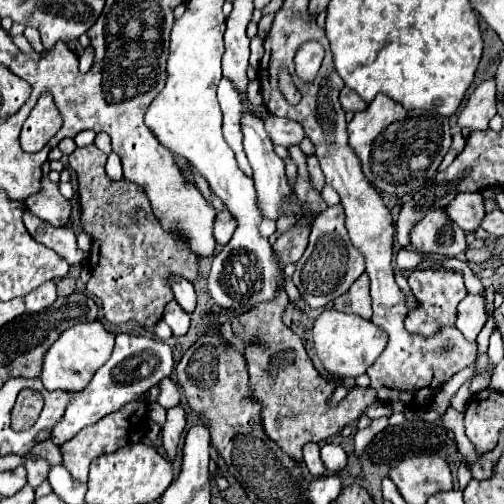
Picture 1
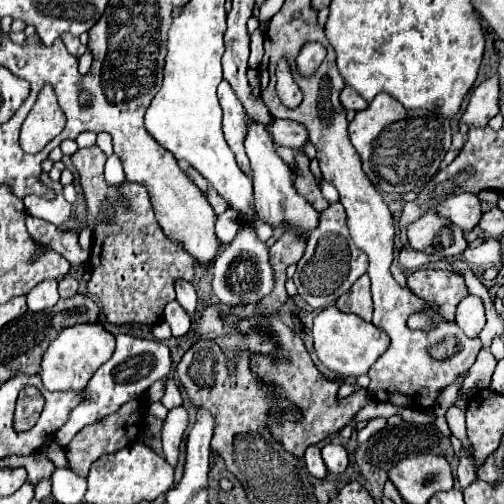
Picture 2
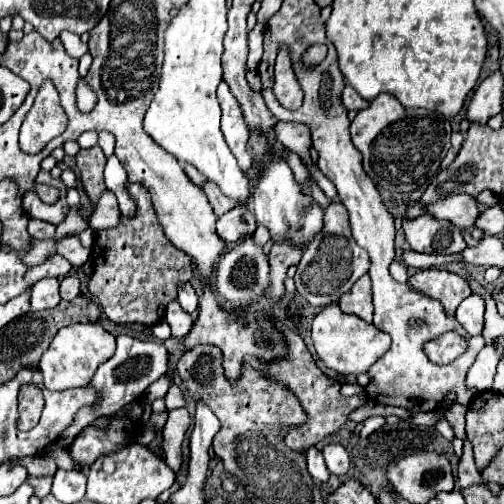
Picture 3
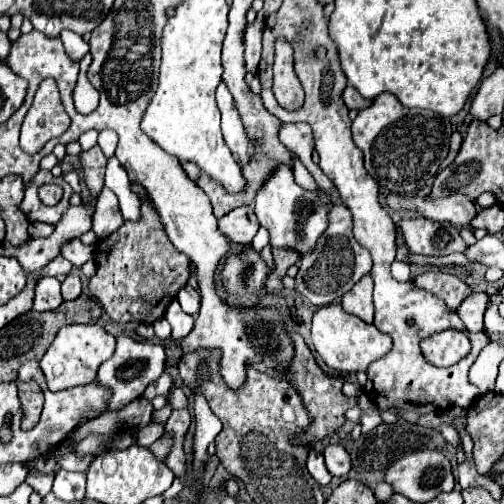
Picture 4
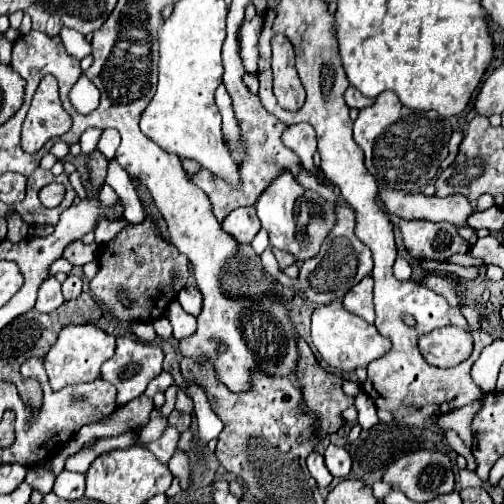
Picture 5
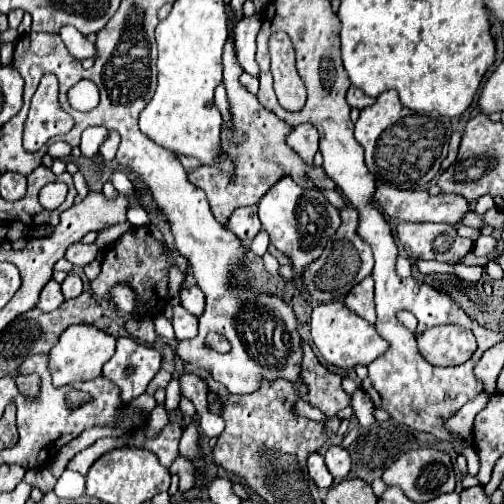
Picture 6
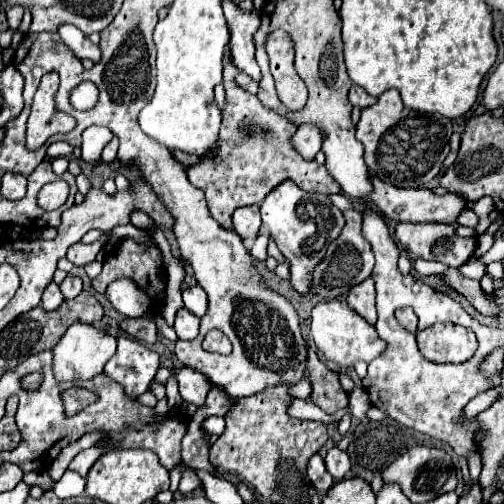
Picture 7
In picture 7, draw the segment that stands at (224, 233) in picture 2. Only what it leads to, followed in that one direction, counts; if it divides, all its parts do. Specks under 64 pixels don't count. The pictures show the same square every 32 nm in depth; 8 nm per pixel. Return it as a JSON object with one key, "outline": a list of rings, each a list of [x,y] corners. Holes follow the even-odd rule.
{"outline":[[[242,206],[234,212],[234,232],[242,238],[256,238],[256,232],[260,230],[260,210],[258,206]]]}

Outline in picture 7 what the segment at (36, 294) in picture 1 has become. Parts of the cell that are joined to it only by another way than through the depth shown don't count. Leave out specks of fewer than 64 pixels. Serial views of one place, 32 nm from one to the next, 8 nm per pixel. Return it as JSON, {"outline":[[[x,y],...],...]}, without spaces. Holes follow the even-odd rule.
{"outline":[[[52,282],[52,284],[44,290],[44,296],[42,296],[42,304],[40,304],[40,306],[52,310],[52,308],[58,308],[58,304],[60,304],[62,300],[64,300],[64,296],[62,296],[58,284]]]}

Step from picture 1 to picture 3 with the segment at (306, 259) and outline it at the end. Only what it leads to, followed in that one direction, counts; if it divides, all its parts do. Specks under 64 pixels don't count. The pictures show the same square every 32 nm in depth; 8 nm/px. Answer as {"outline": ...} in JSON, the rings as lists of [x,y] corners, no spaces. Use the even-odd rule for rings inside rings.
{"outline":[[[332,202],[326,208],[326,220],[322,232],[316,240],[304,250],[304,256],[298,264],[298,272],[294,276],[296,292],[312,306],[324,308],[328,304],[336,304],[342,294],[346,294],[354,282],[370,270],[370,256],[364,248],[360,248],[350,232],[350,216],[344,204]]]}

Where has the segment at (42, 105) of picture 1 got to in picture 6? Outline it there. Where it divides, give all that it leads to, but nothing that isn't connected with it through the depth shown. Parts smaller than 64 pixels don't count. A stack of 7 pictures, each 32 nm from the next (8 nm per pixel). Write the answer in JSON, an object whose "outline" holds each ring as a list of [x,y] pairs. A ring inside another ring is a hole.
{"outline":[[[44,74],[40,86],[32,98],[30,114],[24,128],[24,148],[28,152],[40,150],[48,138],[60,136],[72,130],[74,118],[58,108],[56,100],[58,92],[58,78],[54,74]]]}

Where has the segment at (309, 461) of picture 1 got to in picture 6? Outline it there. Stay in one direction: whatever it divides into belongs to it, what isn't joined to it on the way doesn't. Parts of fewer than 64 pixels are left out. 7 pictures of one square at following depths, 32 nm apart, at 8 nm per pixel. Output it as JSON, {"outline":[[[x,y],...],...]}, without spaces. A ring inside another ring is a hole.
{"outline":[[[312,454],[308,458],[308,474],[310,478],[314,480],[314,484],[320,488],[320,490],[328,490],[332,486],[332,474],[328,472],[326,464],[324,464],[324,458],[320,454]]]}

